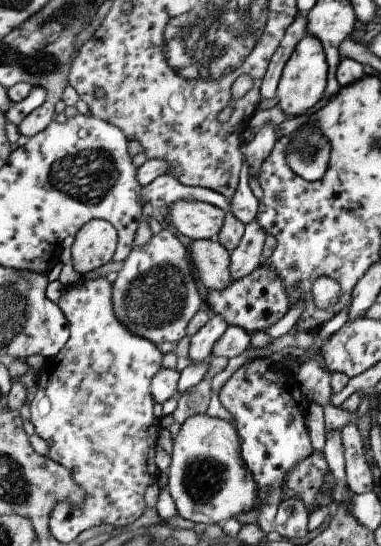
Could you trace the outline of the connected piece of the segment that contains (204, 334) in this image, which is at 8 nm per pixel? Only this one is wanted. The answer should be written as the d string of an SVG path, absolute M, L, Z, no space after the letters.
M214 314L194 336L190 338L190 361L194 364L210 360L212 358L212 346L216 344L216 340L224 334L228 328L228 322L220 316Z

